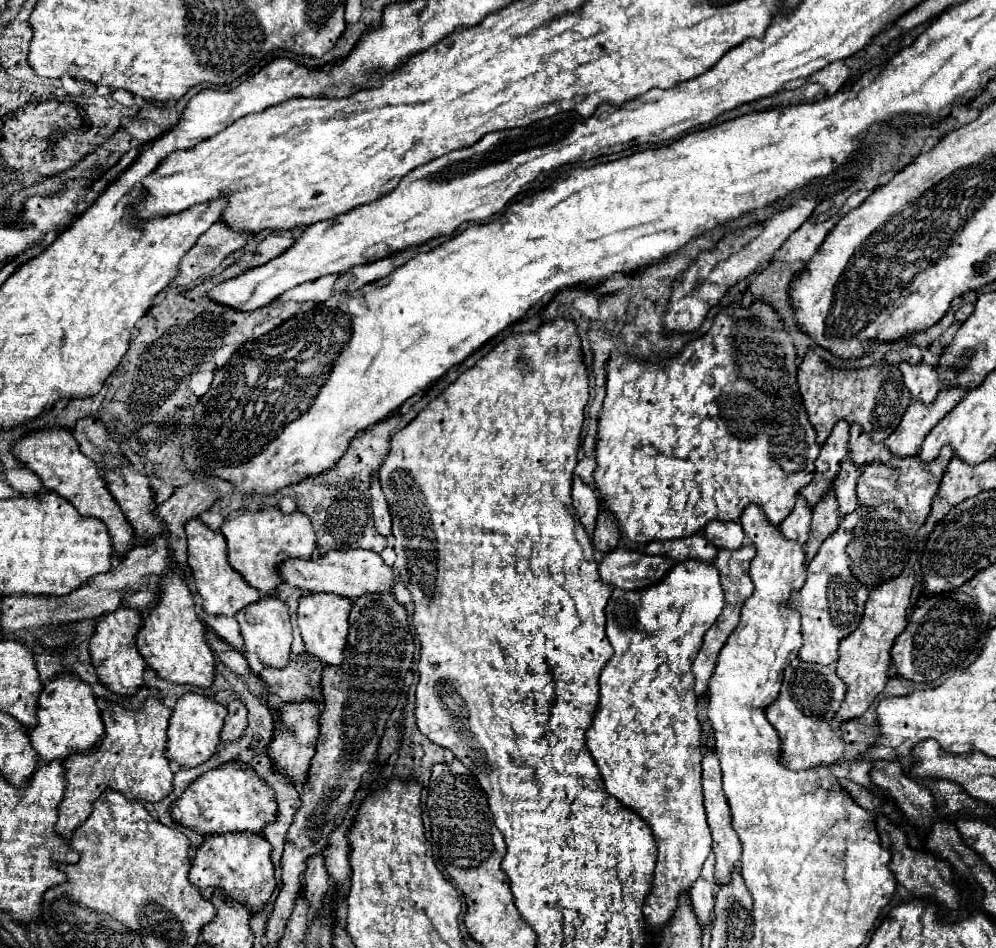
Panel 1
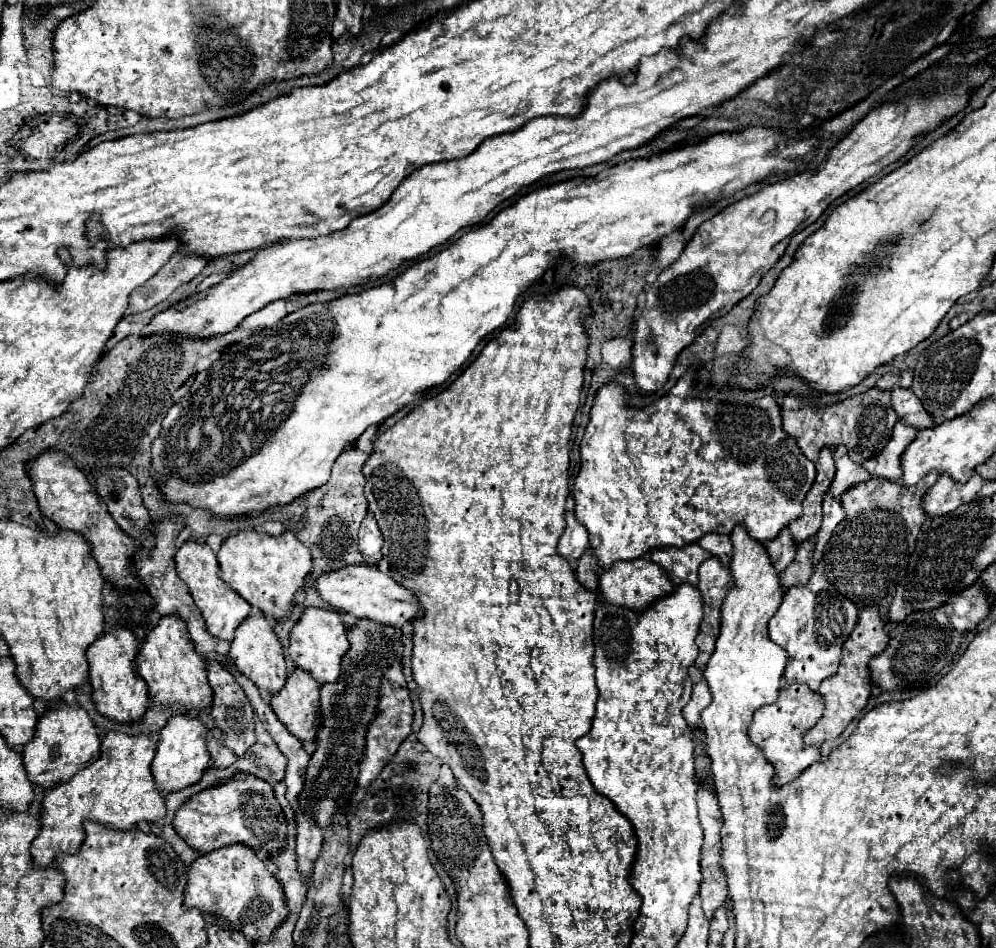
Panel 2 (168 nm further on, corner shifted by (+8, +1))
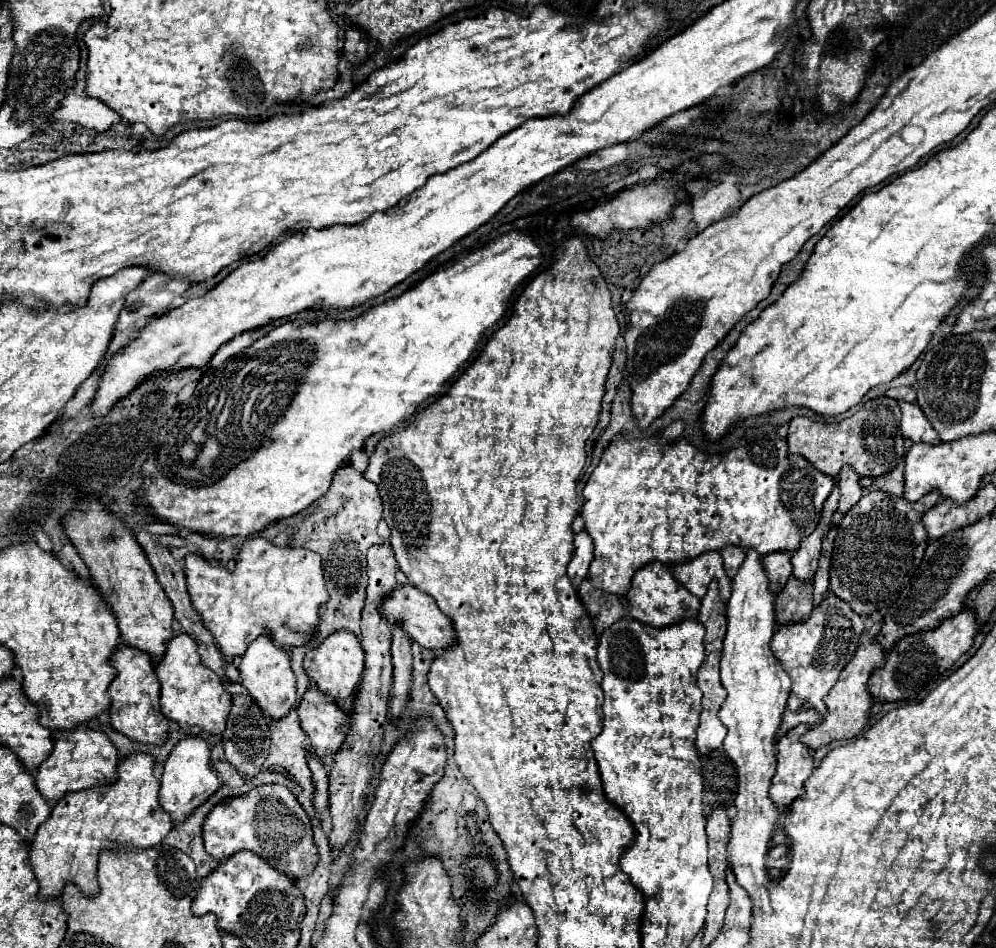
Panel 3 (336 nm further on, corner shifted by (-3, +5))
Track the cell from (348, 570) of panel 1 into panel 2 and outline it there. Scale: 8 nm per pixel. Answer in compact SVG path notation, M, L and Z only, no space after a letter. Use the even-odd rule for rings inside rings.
M353 563L337 571L327 571L317 577L315 589L321 599L331 607L339 611L349 611L355 617L369 617L377 623L391 625L395 629L401 629L405 623L413 621L413 617L423 615L417 597L413 597L409 589L401 587L389 575L381 573L375 565L369 563Z

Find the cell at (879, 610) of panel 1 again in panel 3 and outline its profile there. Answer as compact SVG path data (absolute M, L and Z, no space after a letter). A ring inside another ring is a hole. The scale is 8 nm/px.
M868 643L868 645L858 647L856 655L852 657L852 663L848 663L848 667L844 667L838 683L824 697L828 715L824 717L822 723L818 723L810 731L806 731L800 739L810 751L826 747L828 743L832 743L836 739L854 739L864 731L864 727L868 725L868 713L872 707L872 697L868 695L868 679L874 669L880 669L884 665L884 661L886 661L886 655L878 643Z

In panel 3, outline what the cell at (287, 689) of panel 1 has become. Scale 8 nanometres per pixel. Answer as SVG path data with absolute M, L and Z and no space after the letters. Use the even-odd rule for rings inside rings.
M316 687L308 689L300 705L296 707L304 733L312 743L312 751L322 759L336 753L346 739L350 721L348 715L332 703Z

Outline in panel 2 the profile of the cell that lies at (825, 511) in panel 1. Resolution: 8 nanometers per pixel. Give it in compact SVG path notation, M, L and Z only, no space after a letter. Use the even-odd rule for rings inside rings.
M815 535L799 543L793 563L781 573L781 585L785 589L789 589L793 583L805 583L805 579L809 579L809 575L813 573L813 551L815 551Z

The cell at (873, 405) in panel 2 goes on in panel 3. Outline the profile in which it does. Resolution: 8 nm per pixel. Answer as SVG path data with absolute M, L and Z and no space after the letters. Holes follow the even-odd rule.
M878 397L862 405L852 417L840 423L818 423L808 417L796 417L788 427L788 453L802 455L828 477L836 477L844 465L850 465L860 477L880 477L898 467L904 459L904 437L900 435L898 401Z

